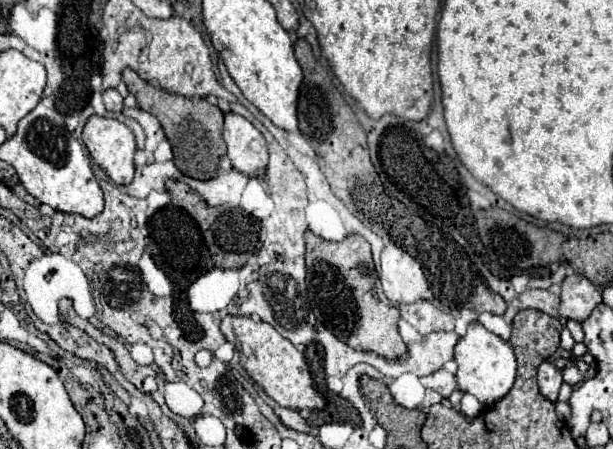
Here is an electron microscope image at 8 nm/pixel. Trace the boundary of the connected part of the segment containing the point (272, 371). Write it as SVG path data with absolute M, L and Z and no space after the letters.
M226 315L220 325L226 341L234 343L240 353L240 365L246 373L264 389L268 397L272 397L278 405L300 411L300 409L324 409L326 401L314 389L308 365L304 355L284 339L272 325L254 321L250 317L232 317Z

